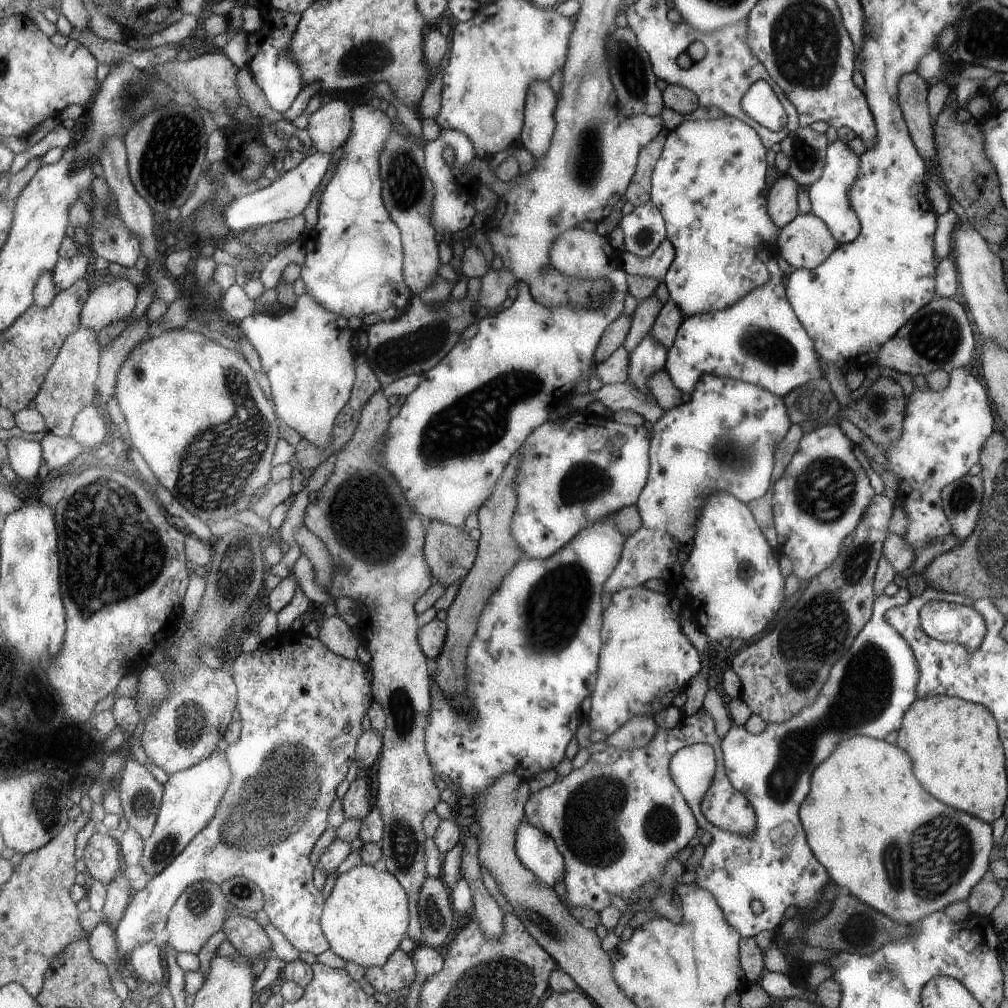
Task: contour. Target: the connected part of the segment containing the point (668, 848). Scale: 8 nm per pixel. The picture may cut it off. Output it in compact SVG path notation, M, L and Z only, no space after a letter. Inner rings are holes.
M703 708L688 717L682 717L671 729L656 728L654 737L643 747L630 751L613 747L591 753L587 761L577 769L571 769L562 780L541 790L531 792L526 800L524 820L531 826L547 833L557 843L559 852L565 860L565 900L570 906L585 906L599 913L605 906L613 906L621 913L628 910L628 905L638 903L632 910L635 914L643 908L651 908L658 918L669 919L672 923L681 922L682 912L671 902L673 882L684 872L676 859L677 852L689 844L695 836L695 819L692 810L681 792L674 785L669 774L670 758L679 749L693 743L708 744L714 754L714 770L709 788L700 800L699 809L711 825L722 831L729 831L743 837L754 836L756 818L750 802L735 788L732 788L724 771L721 760L719 738L715 736L713 720L703 712ZM646 882L653 882L659 889L649 897L642 897L639 888Z

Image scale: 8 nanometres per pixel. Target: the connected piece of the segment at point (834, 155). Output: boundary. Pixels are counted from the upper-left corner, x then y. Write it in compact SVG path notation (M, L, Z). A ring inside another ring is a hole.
M836 139L826 148L825 162L821 176L808 187L808 195L811 204L810 211L823 219L829 227L831 234L839 243L853 241L861 232L861 220L848 202L848 190L855 180L859 166L858 156L847 146L846 142Z

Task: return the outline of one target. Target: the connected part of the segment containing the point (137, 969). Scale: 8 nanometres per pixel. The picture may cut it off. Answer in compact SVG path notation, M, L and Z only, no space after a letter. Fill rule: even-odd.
M152 941L136 946L130 954L127 964L132 974L145 984L163 980L163 966L159 958L159 947Z

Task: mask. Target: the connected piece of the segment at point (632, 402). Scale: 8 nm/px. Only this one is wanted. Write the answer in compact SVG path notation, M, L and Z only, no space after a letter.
M631 383L604 384L599 390L589 391L584 395L575 395L568 402L569 412L582 412L592 400L601 402L613 413L620 408L637 412L649 424L653 424L664 413L650 392L644 393Z

